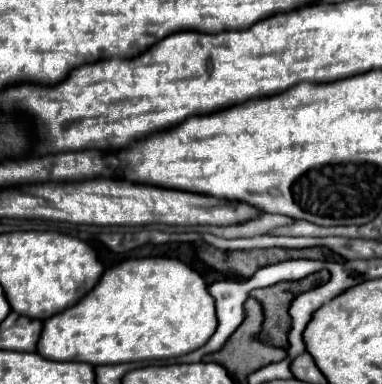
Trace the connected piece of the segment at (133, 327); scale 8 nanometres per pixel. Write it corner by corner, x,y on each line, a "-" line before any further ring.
144,257
126,259
108,267
92,291
88,291
76,307
52,315
42,325
42,335
38,339
36,351
52,361
84,361
90,365
108,363
130,363
146,359
170,359
186,355
198,349
210,335
218,319
214,319
214,299
206,295
204,279
178,259
166,257

